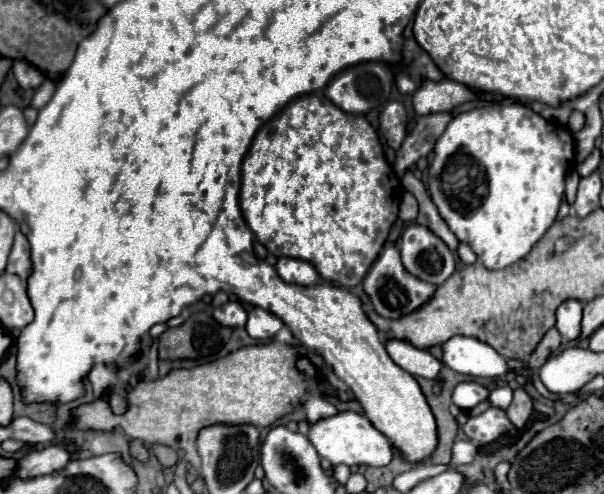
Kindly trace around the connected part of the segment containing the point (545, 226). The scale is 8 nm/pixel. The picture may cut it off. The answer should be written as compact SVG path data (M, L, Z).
M487 104L487 106L473 108L473 110L457 114L449 122L447 130L441 134L441 138L435 144L435 150L433 150L435 156L433 156L433 162L429 166L429 194L431 194L431 200L435 202L441 218L447 222L451 232L461 242L467 242L471 246L471 250L477 254L477 258L489 270L507 268L509 264L521 260L537 244L537 240L541 240L541 236L551 228L551 224L557 218L557 212L559 212L559 206L561 206L561 200L563 200L563 192L565 192L565 176L567 176L567 172L569 172L569 168L575 160L575 150L573 150L573 136L571 134L553 134L553 130L555 130L555 126L551 122L547 122L545 118L541 118L539 114L535 114L527 106L521 106L521 104L509 104L509 106Z

